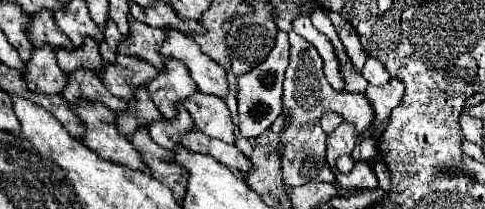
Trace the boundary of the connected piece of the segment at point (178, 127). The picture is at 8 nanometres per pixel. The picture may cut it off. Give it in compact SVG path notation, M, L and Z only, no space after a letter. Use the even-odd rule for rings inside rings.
M178 103L176 111L178 115L174 119L160 119L148 125L150 137L164 149L174 149L178 145L178 137L192 129L192 117L188 115L182 103Z

